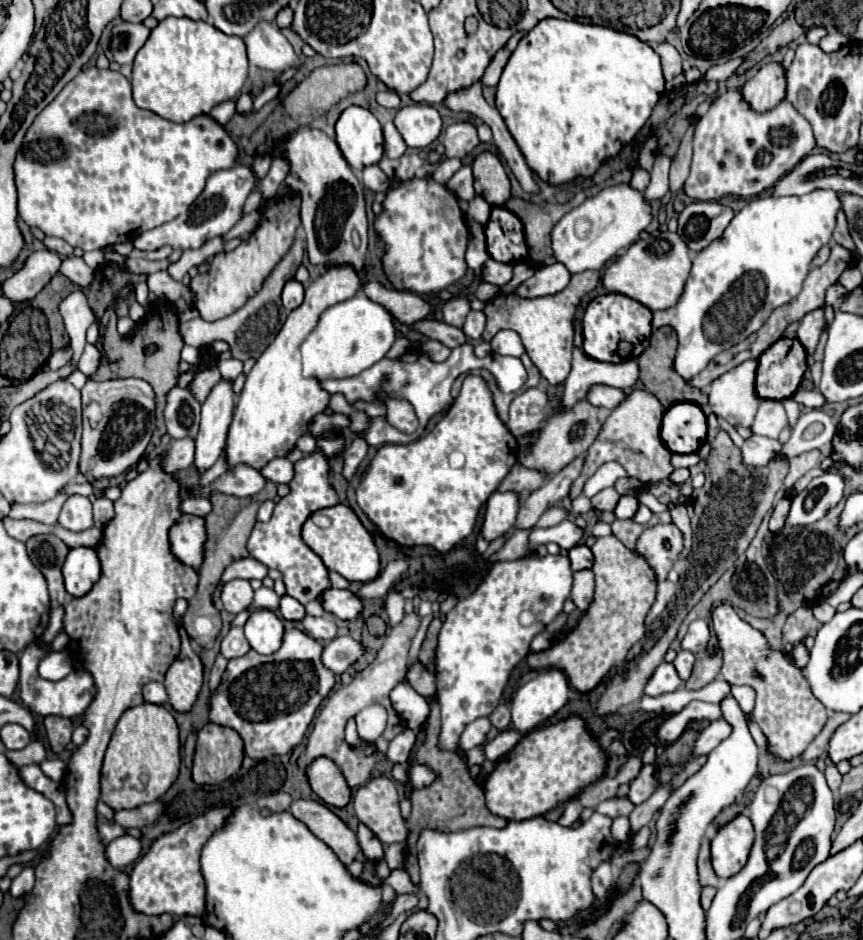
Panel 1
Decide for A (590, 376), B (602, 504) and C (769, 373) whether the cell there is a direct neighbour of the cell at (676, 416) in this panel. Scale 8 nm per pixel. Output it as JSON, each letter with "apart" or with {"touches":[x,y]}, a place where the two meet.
{"A":"apart","B":"apart","C":"apart"}

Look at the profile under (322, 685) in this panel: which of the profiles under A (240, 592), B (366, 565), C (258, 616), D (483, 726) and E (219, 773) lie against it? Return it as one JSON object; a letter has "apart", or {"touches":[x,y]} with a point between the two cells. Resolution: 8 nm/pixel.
{"A":"apart","B":"apart","C":{"touches":[273,651]},"D":"apart","E":{"touches":[233,730]}}

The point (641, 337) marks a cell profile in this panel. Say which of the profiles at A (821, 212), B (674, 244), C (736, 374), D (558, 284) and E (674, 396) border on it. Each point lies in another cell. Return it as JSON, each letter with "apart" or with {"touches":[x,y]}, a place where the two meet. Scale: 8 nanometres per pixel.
{"A":{"touches":[651,319]},"B":{"touches":[629,297]},"C":"apart","D":"apart","E":{"touches":[648,343]}}

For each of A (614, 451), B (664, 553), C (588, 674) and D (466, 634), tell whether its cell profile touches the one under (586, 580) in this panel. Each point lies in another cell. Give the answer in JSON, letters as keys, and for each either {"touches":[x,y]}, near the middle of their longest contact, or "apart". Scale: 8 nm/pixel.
{"A":"apart","B":"apart","C":{"touches":[593,591]},"D":{"touches":[571,585]}}

